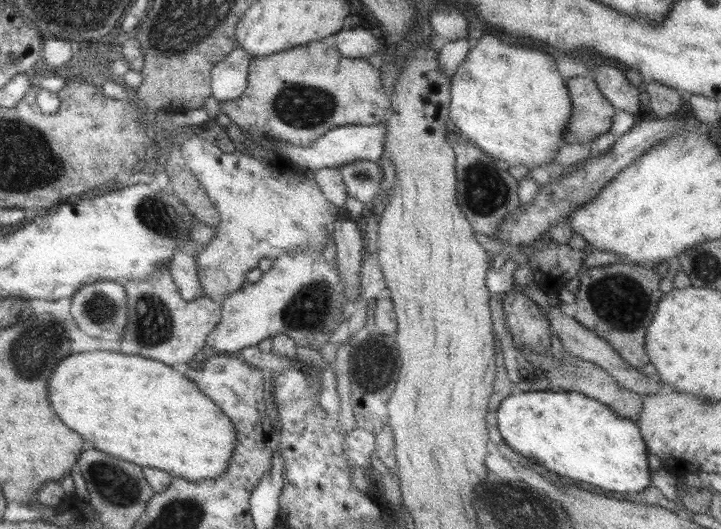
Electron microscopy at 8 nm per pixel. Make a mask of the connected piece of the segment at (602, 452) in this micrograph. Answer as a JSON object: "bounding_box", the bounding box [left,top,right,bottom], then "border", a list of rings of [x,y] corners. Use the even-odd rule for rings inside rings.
{"bounding_box":[495,391,649,493],"border":[[[518,391],[498,404],[495,422],[501,438],[513,452],[535,460],[553,474],[611,492],[634,493],[649,486],[648,450],[637,423],[583,394]]]}

